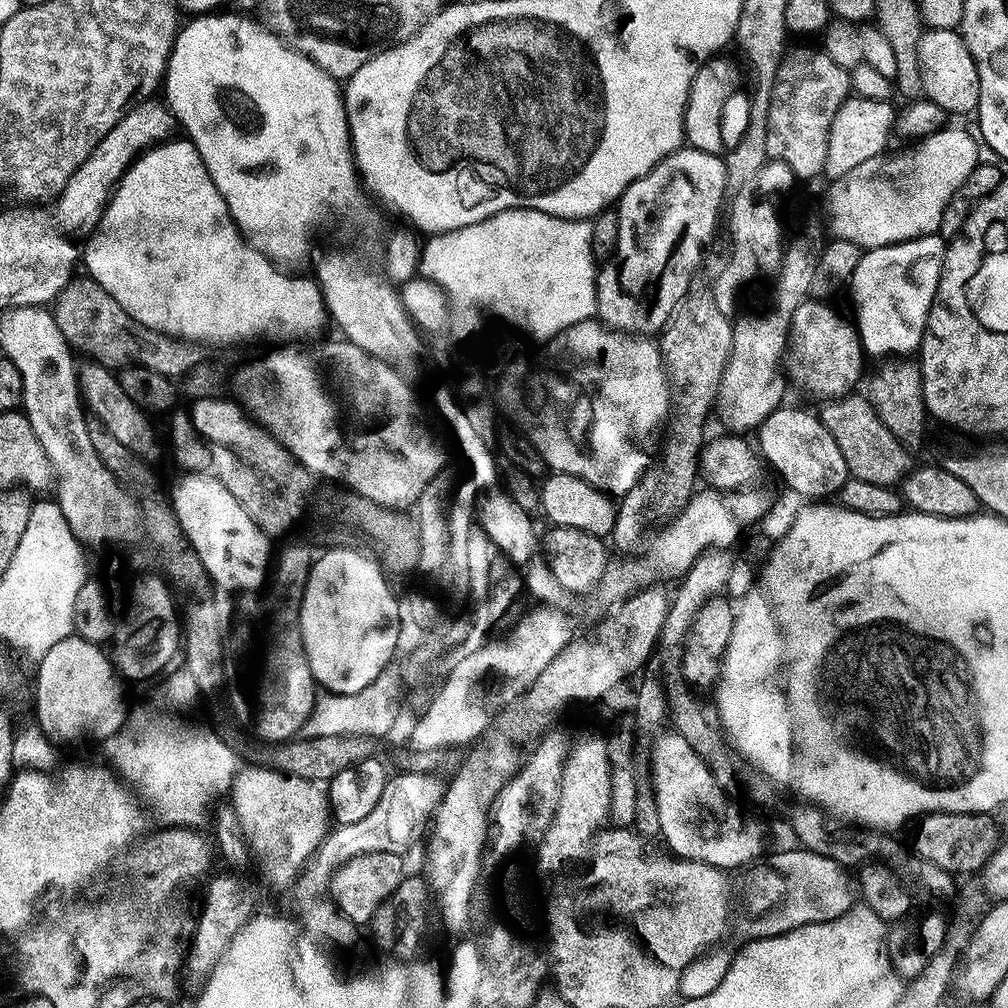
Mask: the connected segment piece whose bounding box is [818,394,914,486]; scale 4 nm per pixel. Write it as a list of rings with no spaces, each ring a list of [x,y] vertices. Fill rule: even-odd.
[[[844,395],[840,399],[829,399],[824,409],[819,409],[820,420],[834,436],[842,455],[846,458],[849,476],[862,478],[862,482],[874,482],[878,486],[896,486],[914,468],[913,453],[886,428],[882,418],[874,410],[867,395]]]

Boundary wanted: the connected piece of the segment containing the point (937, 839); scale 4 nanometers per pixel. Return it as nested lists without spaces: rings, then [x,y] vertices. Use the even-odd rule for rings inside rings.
[[[934,812],[929,813],[927,816],[923,816],[919,819],[919,822],[917,823],[917,830],[916,834],[914,836],[914,842],[912,841],[912,848],[913,851],[916,853],[916,855],[926,858],[927,861],[930,861],[930,863],[942,868],[944,871],[949,873],[953,876],[959,876],[959,874],[968,874],[964,876],[972,876],[976,873],[979,873],[985,864],[985,862],[988,860],[989,857],[993,855],[993,853],[996,852],[996,847],[999,844],[1000,841],[1000,834],[998,834],[998,828],[995,824],[995,822],[992,820],[994,819],[991,815],[988,815],[987,813],[960,813],[960,812]]]

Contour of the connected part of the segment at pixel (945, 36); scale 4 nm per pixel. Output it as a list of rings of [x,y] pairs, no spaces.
[[[929,27],[920,39],[919,58],[924,96],[927,99],[934,101],[945,114],[975,113],[980,97],[978,70],[964,37],[959,31]]]

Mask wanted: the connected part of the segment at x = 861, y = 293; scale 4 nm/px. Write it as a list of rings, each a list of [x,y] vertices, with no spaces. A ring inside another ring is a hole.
[[[940,234],[915,236],[901,244],[869,248],[861,255],[850,285],[856,303],[854,320],[869,357],[908,358],[919,353],[944,269],[946,240],[942,237]]]

